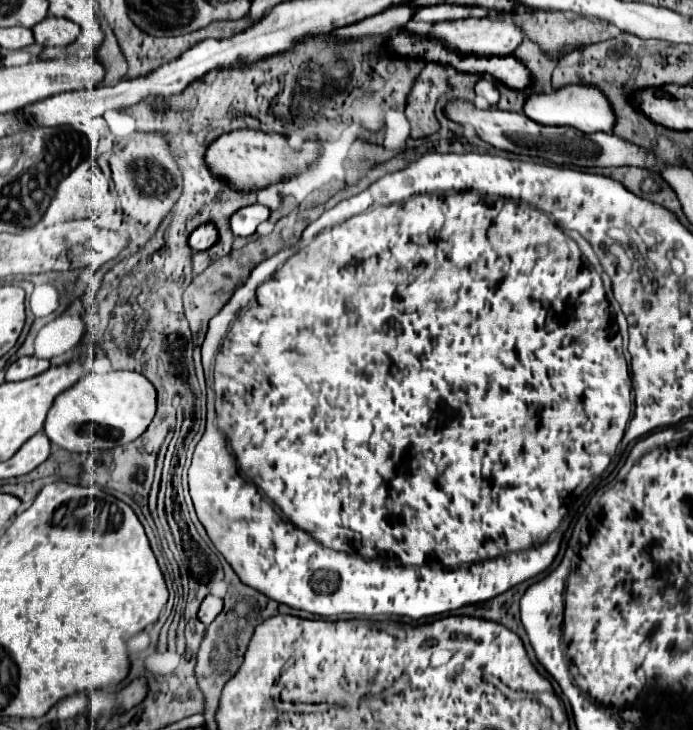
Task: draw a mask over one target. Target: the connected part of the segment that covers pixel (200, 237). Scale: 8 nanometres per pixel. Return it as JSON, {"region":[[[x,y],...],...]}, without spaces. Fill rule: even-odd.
{"region":[[[199,225],[191,237],[189,237],[189,245],[195,249],[195,251],[203,251],[203,249],[209,249],[215,245],[217,241],[217,227],[215,225]]]}

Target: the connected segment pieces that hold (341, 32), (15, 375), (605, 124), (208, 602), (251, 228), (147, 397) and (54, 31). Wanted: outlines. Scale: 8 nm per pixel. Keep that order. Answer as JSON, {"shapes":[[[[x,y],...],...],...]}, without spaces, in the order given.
{"shapes":[[[[399,5],[399,7],[391,7],[379,15],[367,17],[355,25],[347,25],[341,29],[335,29],[333,35],[337,39],[345,39],[345,37],[361,37],[361,35],[379,35],[379,33],[389,33],[393,29],[403,29],[411,19],[413,13],[417,9],[413,9],[411,5]]],[[[21,357],[17,361],[13,361],[7,369],[5,379],[7,381],[23,381],[29,377],[35,377],[39,373],[43,373],[45,369],[49,369],[49,361],[47,359],[37,359],[37,357]]],[[[565,85],[547,97],[543,97],[543,93],[533,93],[527,97],[523,113],[541,125],[569,125],[581,129],[583,133],[593,133],[593,131],[607,133],[613,129],[615,121],[611,103],[607,103],[603,93],[597,91],[593,85]]],[[[209,595],[209,597],[203,599],[197,617],[199,617],[199,621],[201,621],[203,625],[209,625],[209,623],[211,623],[219,613],[221,613],[221,609],[223,609],[223,601],[221,601],[219,597]]],[[[249,205],[239,209],[233,217],[231,217],[231,229],[235,235],[239,237],[249,237],[257,231],[257,225],[267,221],[271,215],[271,209],[265,205]]],[[[111,371],[105,375],[87,373],[53,401],[43,431],[51,443],[67,451],[87,453],[93,449],[113,449],[145,433],[155,417],[155,409],[157,393],[147,377],[131,371]]],[[[49,15],[37,27],[33,27],[35,41],[43,47],[65,47],[73,43],[79,35],[79,25],[69,19],[57,19]]]]}

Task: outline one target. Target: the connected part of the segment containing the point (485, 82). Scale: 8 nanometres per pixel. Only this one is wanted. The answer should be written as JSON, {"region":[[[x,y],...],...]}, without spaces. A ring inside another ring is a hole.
{"region":[[[481,79],[477,85],[475,85],[475,93],[479,97],[483,97],[491,107],[495,107],[499,103],[499,91],[497,91],[497,85],[491,81],[491,79]]]}

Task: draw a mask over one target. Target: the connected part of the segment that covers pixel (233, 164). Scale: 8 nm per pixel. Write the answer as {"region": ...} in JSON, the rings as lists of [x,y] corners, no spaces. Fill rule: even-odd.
{"region":[[[239,129],[217,137],[217,141],[213,141],[205,151],[205,163],[207,169],[215,177],[221,177],[221,181],[225,181],[231,189],[241,189],[241,193],[251,193],[305,173],[309,167],[313,167],[319,161],[321,151],[323,145],[317,139],[305,141],[299,151],[289,145],[287,135],[259,133],[255,129]]]}

